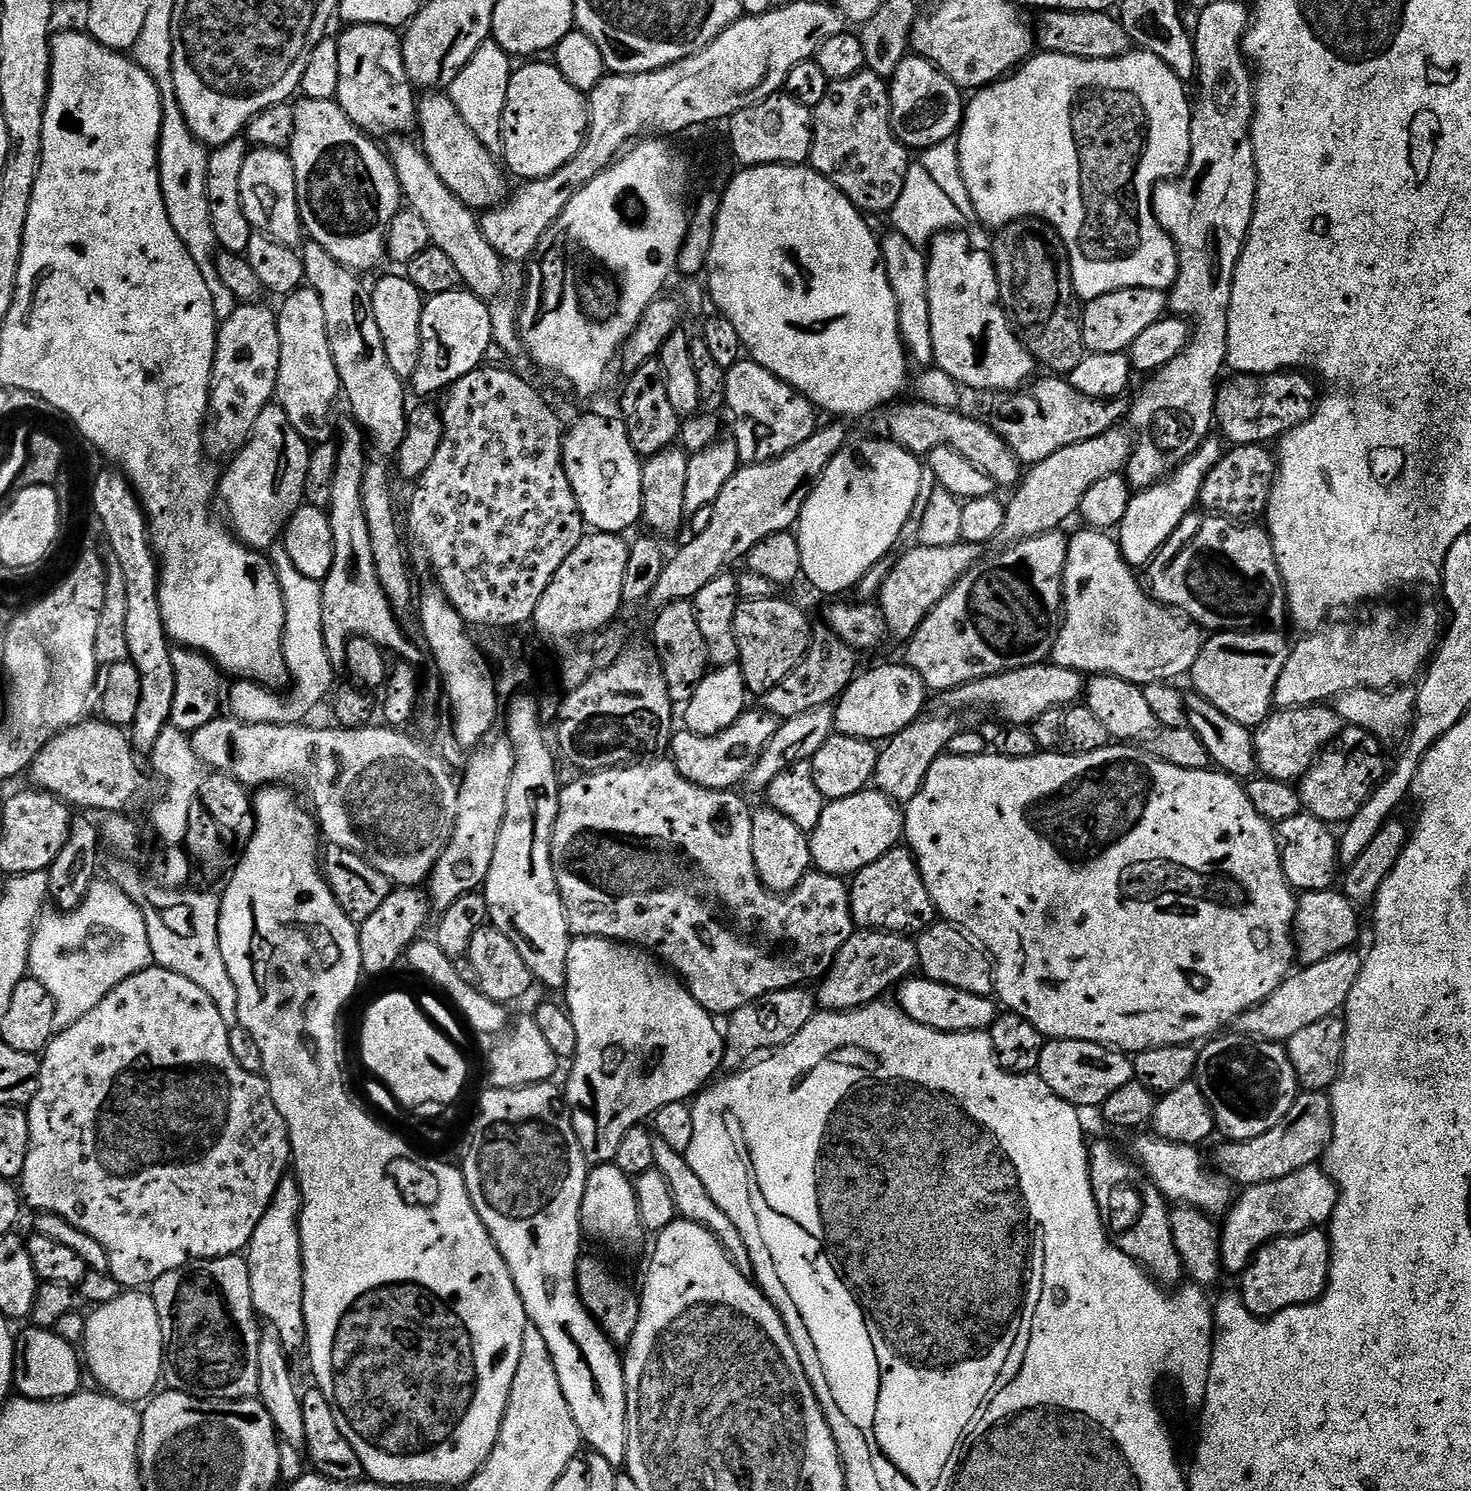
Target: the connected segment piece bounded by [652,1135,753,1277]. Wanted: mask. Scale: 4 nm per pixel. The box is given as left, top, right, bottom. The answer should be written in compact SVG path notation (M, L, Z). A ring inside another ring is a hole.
M653 1135L652 1141L654 1142L656 1168L662 1174L662 1178L666 1178L666 1183L670 1186L670 1194L674 1194L674 1206L679 1219L689 1220L710 1230L710 1234L714 1234L714 1238L720 1243L722 1250L730 1258L730 1262L734 1262L734 1266L738 1266L738 1270L743 1276L751 1277L753 1270L750 1254L746 1250L746 1238L742 1238L738 1226L734 1226L734 1222L730 1222L730 1218L726 1218L726 1213L718 1206L718 1202L714 1202L714 1198L710 1198L710 1190L706 1190L706 1186L702 1186L702 1178L698 1178L698 1174L694 1174L687 1155L674 1150L674 1146L662 1142L660 1136Z

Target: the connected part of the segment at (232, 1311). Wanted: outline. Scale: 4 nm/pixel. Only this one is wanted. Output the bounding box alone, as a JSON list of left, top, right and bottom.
[150,1255,262,1400]

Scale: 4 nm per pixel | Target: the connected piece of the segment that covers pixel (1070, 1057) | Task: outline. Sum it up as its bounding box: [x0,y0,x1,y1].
[1038,1039,1134,1110]

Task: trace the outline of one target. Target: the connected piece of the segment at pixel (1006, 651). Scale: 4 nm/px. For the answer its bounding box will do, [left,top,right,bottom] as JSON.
[907,531,1068,694]

